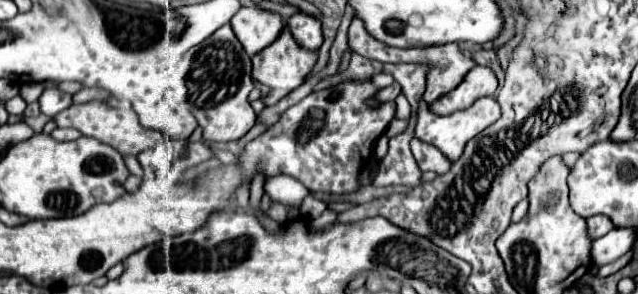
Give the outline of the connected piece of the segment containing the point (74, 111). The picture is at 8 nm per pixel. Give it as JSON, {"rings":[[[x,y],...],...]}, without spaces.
{"rings":[[[92,100],[86,104],[74,104],[70,108],[66,108],[64,112],[60,112],[56,118],[56,124],[60,128],[78,128],[84,136],[92,136],[112,148],[116,148],[120,154],[140,154],[144,148],[154,148],[164,140],[164,134],[158,130],[144,130],[138,122],[138,116],[134,110],[122,110],[122,108],[112,108],[106,102],[100,100]]]}

